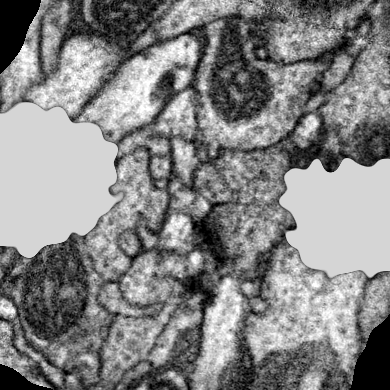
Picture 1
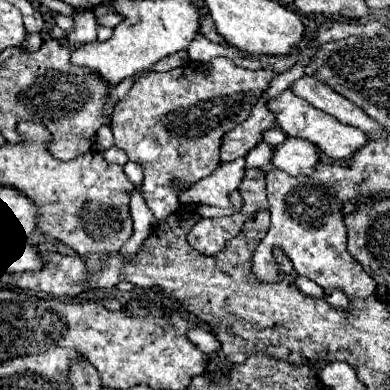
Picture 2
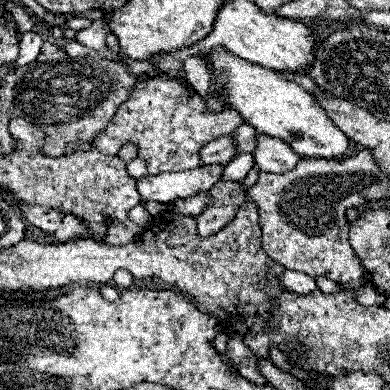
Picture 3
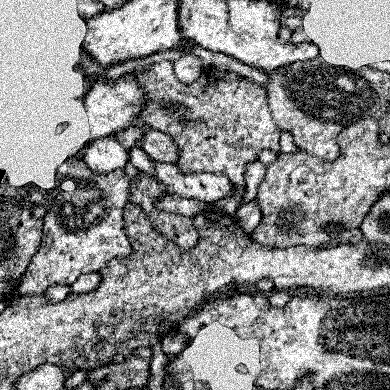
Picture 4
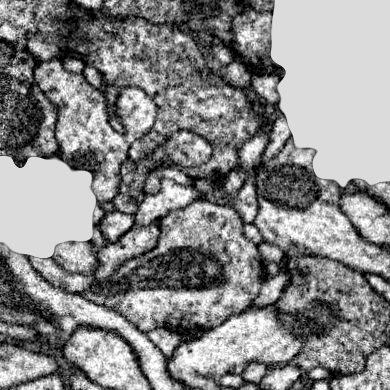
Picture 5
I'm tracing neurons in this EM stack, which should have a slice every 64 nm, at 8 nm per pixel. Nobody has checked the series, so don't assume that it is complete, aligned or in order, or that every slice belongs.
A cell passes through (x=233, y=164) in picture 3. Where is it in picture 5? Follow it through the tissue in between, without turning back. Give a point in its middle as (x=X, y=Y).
(x=116, y=222)

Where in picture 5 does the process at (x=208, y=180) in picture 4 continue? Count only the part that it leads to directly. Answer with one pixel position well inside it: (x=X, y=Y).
(x=172, y=195)

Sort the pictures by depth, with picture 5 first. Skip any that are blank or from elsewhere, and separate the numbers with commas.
5, 2, 4, 3, 1

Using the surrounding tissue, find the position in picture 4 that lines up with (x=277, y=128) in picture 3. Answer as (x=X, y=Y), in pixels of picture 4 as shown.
(x=112, y=128)

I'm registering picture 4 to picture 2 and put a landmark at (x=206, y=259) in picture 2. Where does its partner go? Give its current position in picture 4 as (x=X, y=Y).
(x=183, y=259)

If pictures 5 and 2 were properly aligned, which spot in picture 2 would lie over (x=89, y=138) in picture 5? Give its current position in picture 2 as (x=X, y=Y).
(x=310, y=232)

